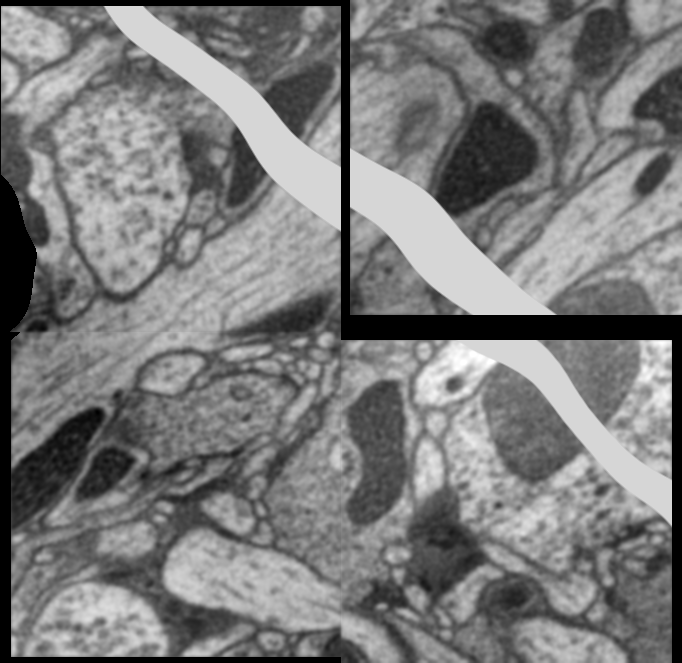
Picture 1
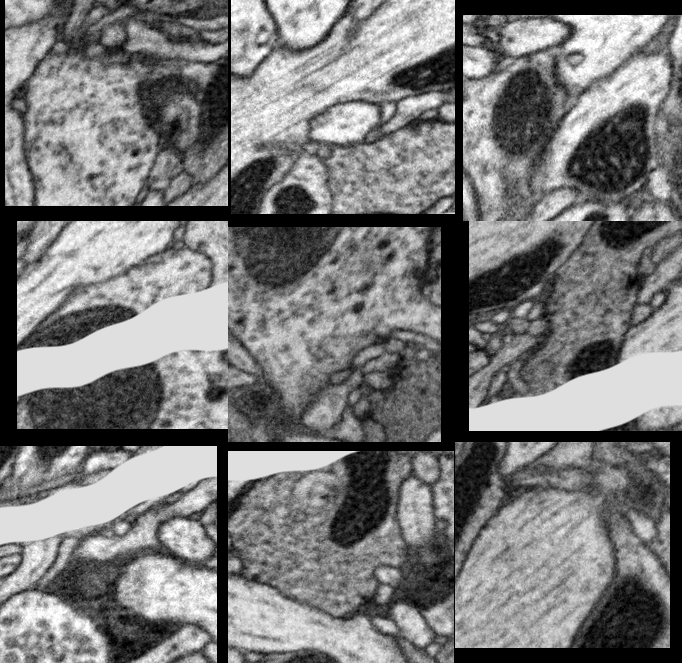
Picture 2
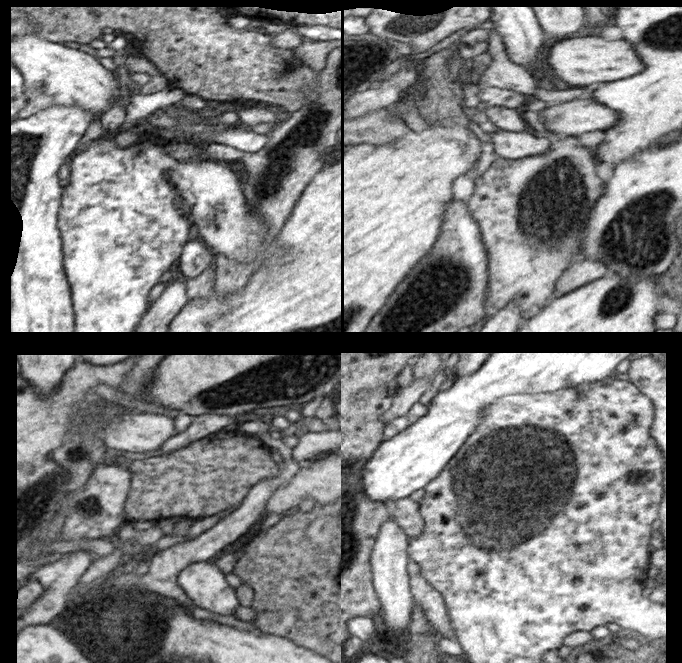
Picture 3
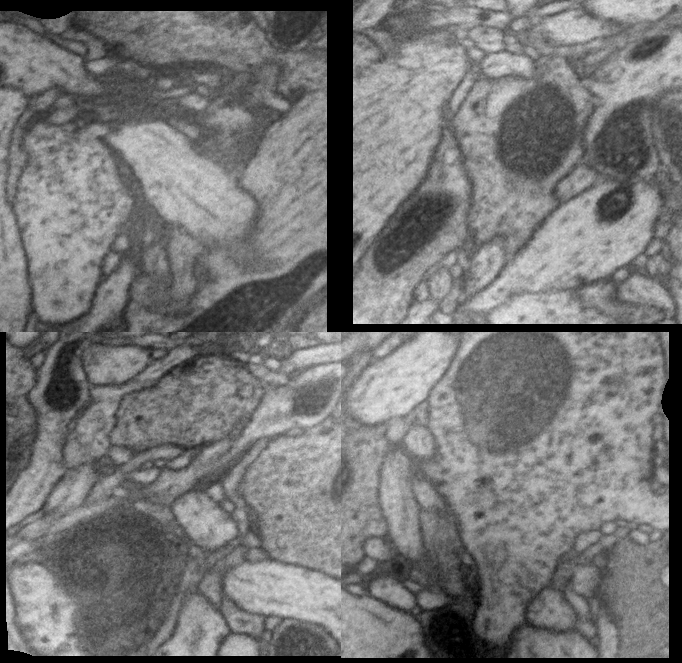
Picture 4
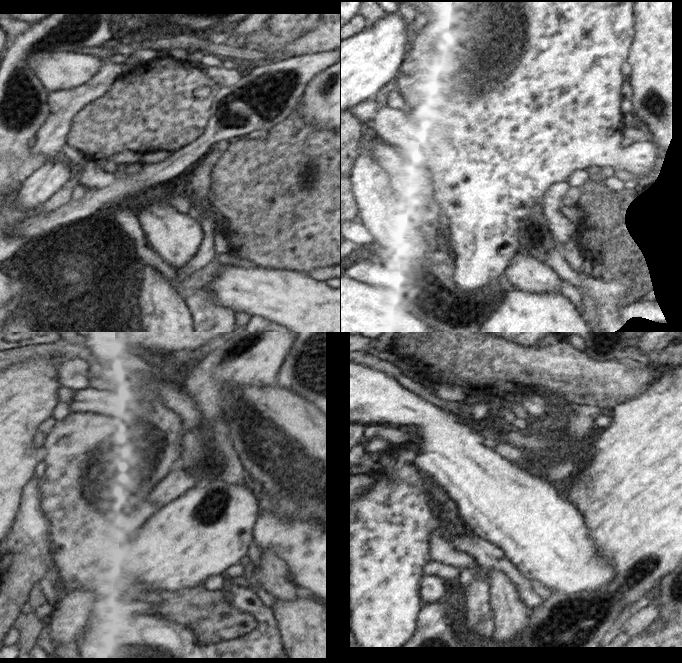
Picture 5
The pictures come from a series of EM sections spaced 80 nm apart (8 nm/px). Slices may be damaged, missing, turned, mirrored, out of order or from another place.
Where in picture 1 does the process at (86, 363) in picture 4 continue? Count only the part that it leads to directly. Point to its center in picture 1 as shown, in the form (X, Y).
(174, 374)

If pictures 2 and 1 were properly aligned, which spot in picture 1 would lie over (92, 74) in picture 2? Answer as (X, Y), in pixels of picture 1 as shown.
(125, 115)

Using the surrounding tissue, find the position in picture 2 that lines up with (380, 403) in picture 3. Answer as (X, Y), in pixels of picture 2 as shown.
(622, 294)

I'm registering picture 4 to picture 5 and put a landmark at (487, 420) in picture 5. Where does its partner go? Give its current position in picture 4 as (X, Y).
(171, 100)

